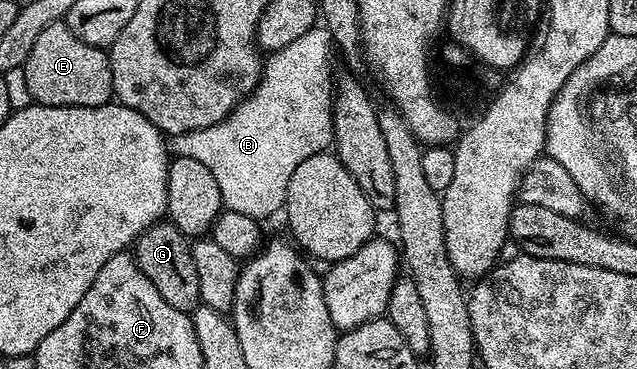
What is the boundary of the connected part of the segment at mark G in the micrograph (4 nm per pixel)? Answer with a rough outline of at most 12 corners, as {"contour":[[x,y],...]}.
{"contour":[[162,221],[131,254],[159,297],[192,313],[202,306],[191,243]]}

